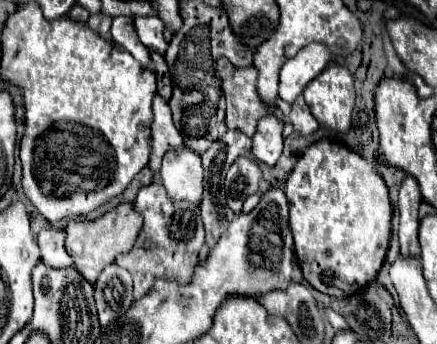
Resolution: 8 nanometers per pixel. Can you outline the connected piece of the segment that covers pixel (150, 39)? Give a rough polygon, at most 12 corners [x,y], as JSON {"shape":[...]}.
{"shape":[[157,16],[135,18],[145,48],[165,56],[163,22]]}

